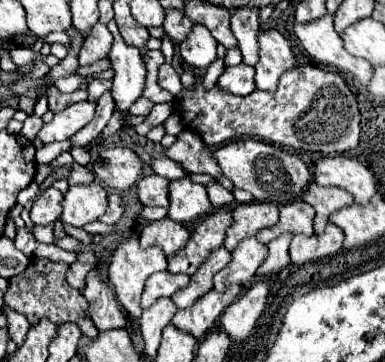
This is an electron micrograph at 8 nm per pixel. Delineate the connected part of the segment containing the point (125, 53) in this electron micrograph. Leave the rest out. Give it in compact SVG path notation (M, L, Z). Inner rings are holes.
M114 19L108 23L108 29L114 35L114 43L112 43L112 49L108 53L110 65L114 69L112 97L116 101L116 109L122 111L122 115L126 119L128 117L128 107L138 97L142 97L146 69L144 69L142 55L140 55L138 47L132 47L132 45L124 43Z

